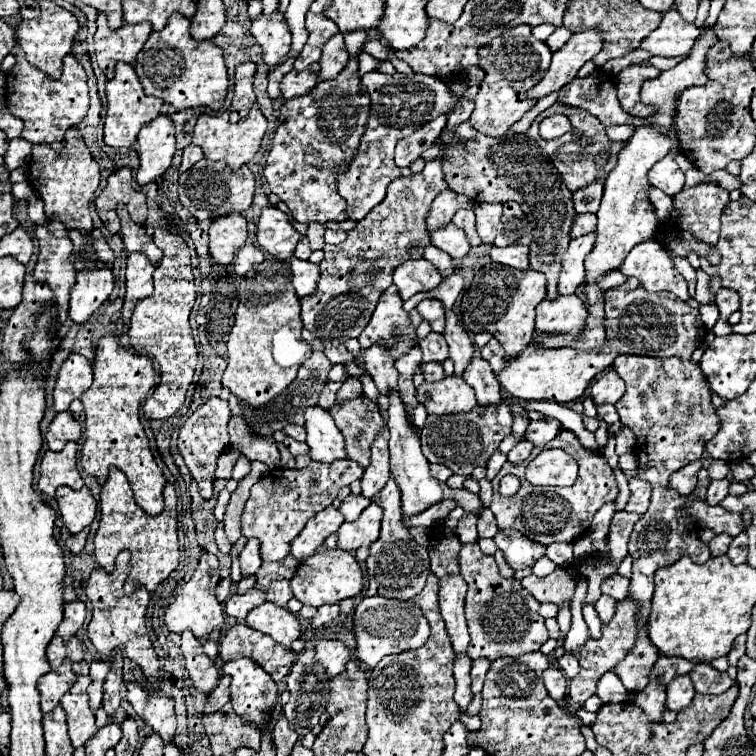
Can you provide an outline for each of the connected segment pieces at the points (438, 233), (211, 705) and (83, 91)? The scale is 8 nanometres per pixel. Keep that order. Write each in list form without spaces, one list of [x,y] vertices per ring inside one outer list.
[[[452,222],[446,224],[446,226],[442,226],[442,228],[438,228],[438,230],[434,230],[434,232],[430,232],[430,242],[438,250],[446,252],[450,258],[462,258],[470,250],[470,244],[466,240],[464,230],[458,228],[458,226],[454,226]]]
[[[226,674],[220,676],[218,686],[208,694],[204,712],[216,712],[218,708],[222,708],[226,702],[230,700],[230,678]]]
[[[16,46],[12,50],[16,56],[14,68],[6,76],[6,104],[10,114],[20,118],[24,122],[24,130],[20,138],[32,142],[32,144],[50,144],[56,152],[62,148],[64,132],[72,126],[76,126],[88,112],[88,84],[86,84],[86,72],[80,66],[80,62],[68,54],[64,58],[64,68],[60,80],[52,80],[42,70],[30,66],[24,52]]]

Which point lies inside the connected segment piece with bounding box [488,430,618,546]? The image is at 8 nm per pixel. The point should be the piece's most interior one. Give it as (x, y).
(546, 515)

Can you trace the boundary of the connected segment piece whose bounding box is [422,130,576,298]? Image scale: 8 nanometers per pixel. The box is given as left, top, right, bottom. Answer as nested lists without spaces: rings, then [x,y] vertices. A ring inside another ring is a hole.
[[[444,130],[438,140],[422,154],[424,162],[430,160],[442,160],[442,172],[444,180],[448,182],[448,188],[454,190],[456,194],[464,194],[472,202],[508,202],[514,200],[520,204],[526,216],[530,216],[530,224],[534,230],[534,240],[530,244],[530,268],[544,272],[548,280],[548,298],[556,298],[556,282],[558,282],[558,272],[560,272],[560,258],[570,242],[570,228],[576,218],[574,202],[572,202],[572,192],[566,188],[562,176],[550,162],[550,158],[544,154],[544,150],[538,146],[536,140],[528,138],[526,134],[510,132],[502,134],[500,138],[476,134],[470,140],[460,138],[454,130]]]

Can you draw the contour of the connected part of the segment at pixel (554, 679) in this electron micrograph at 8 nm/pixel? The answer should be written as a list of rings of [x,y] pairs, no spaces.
[[[550,666],[546,672],[544,672],[544,684],[546,684],[546,690],[548,694],[554,698],[554,700],[564,700],[566,698],[566,686],[568,686],[568,680],[564,676],[564,672],[560,668],[554,668]]]

